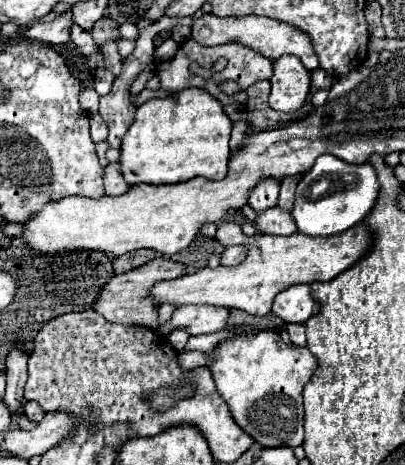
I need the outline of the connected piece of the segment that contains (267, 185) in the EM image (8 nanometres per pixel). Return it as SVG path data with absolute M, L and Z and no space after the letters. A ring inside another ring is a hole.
M267 178L267 180L259 182L259 186L255 186L255 190L251 192L249 206L255 212L263 212L263 210L273 208L277 204L277 198L279 198L279 182Z

